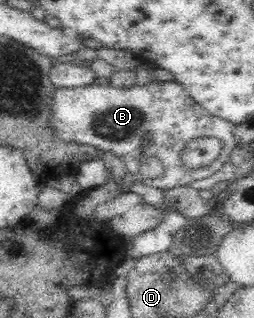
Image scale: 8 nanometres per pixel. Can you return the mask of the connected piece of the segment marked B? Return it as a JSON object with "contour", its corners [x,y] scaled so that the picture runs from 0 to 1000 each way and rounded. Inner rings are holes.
{"contour":[[[681,252],[598,255],[567,270],[528,267],[488,280],[370,261],[283,277],[217,277],[185,399],[244,447],[307,447],[437,478],[492,509],[500,535],[524,547],[543,575],[622,594],[677,594],[850,547],[933,459],[929,431],[913,415],[917,390],[819,358]],[[583,409],[594,415],[602,456],[551,475],[551,434]],[[827,431],[874,450],[866,484],[827,516],[787,531],[744,531],[724,522],[717,506],[724,465],[756,440]],[[575,494],[630,503],[650,528],[638,553],[583,560],[559,547],[551,522]]]}

